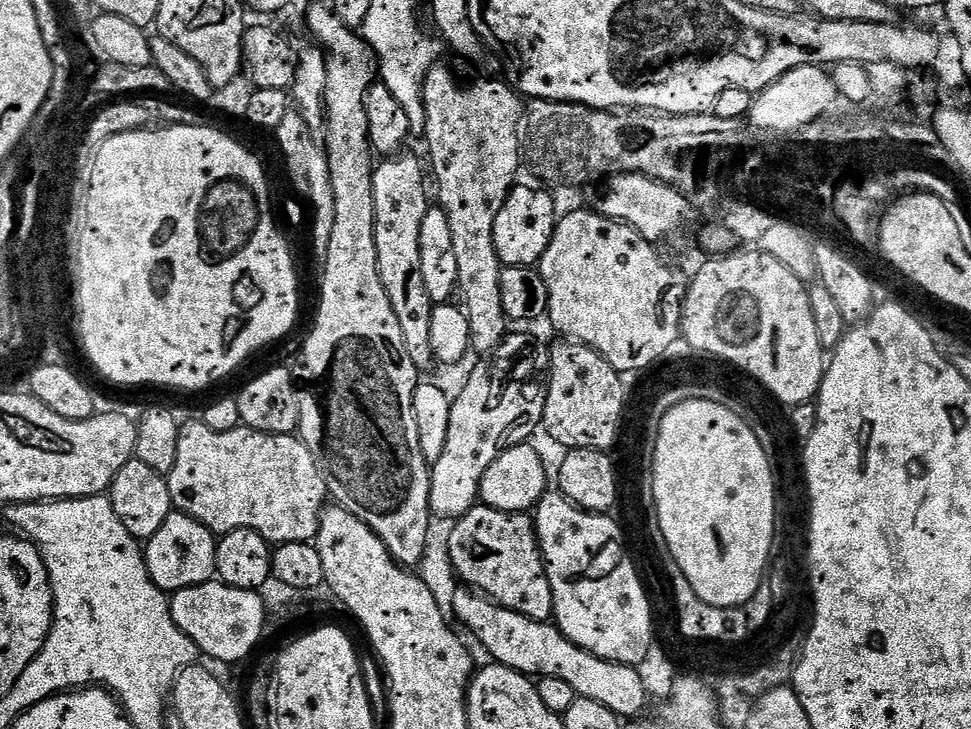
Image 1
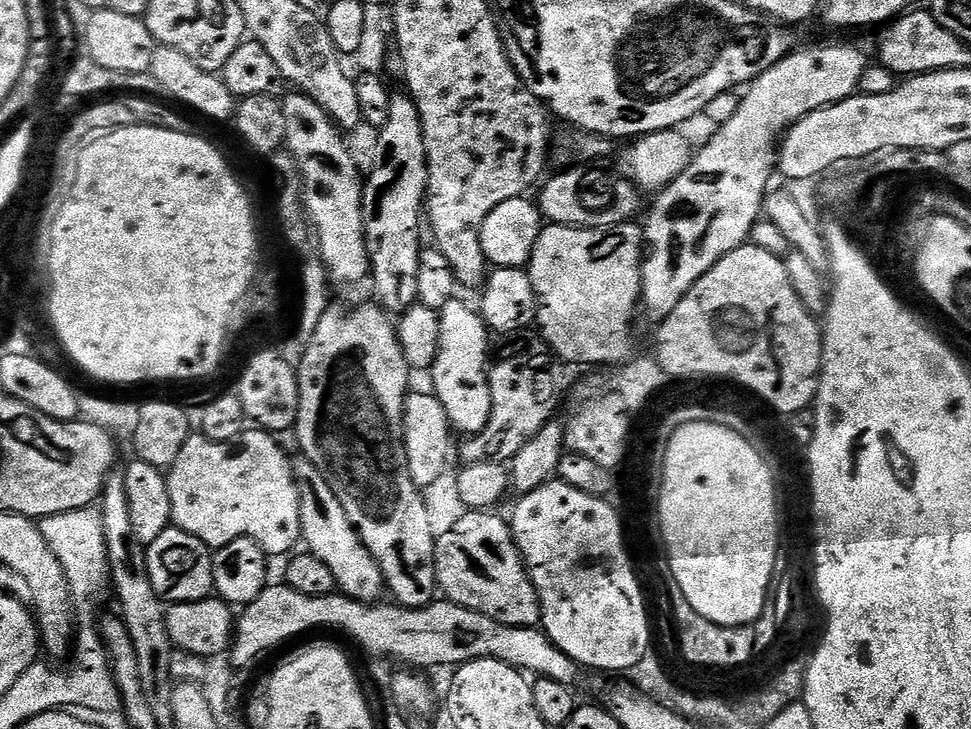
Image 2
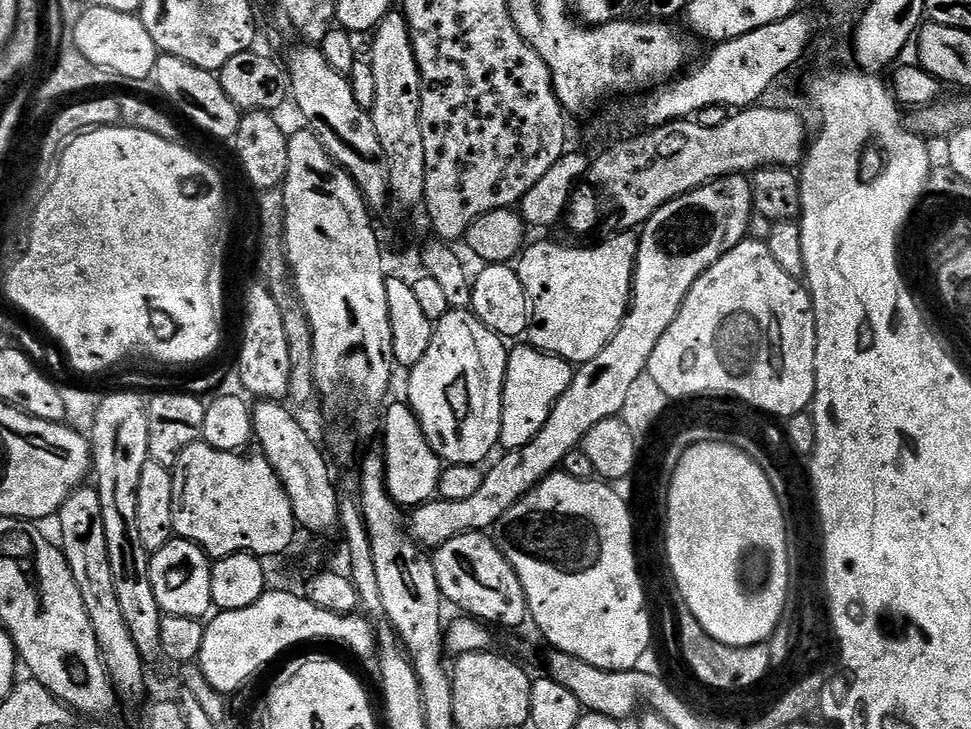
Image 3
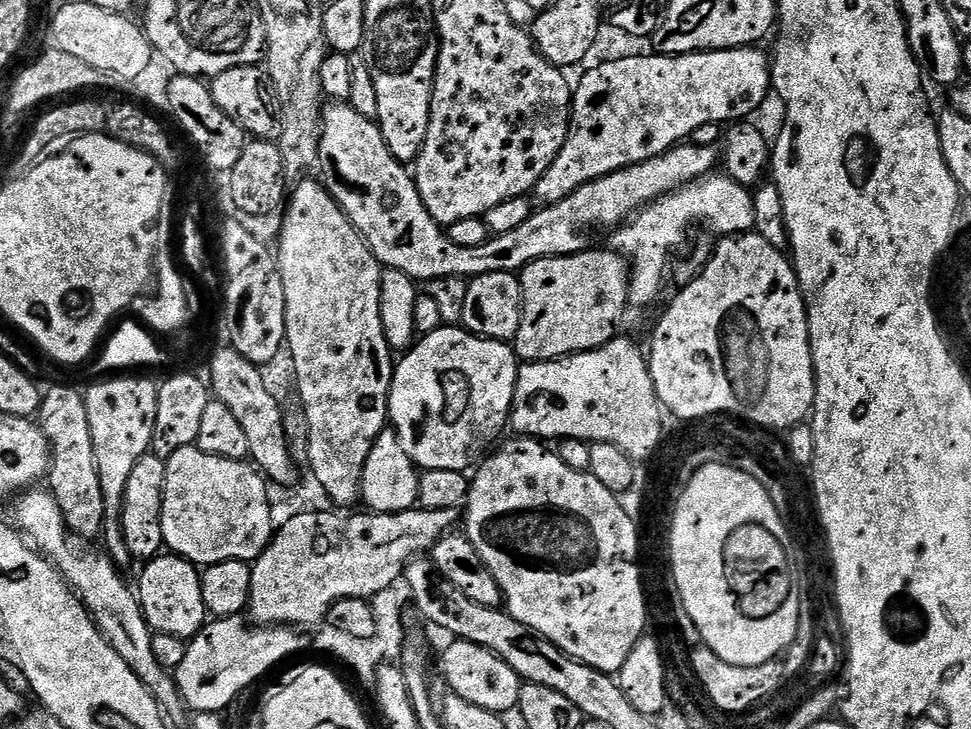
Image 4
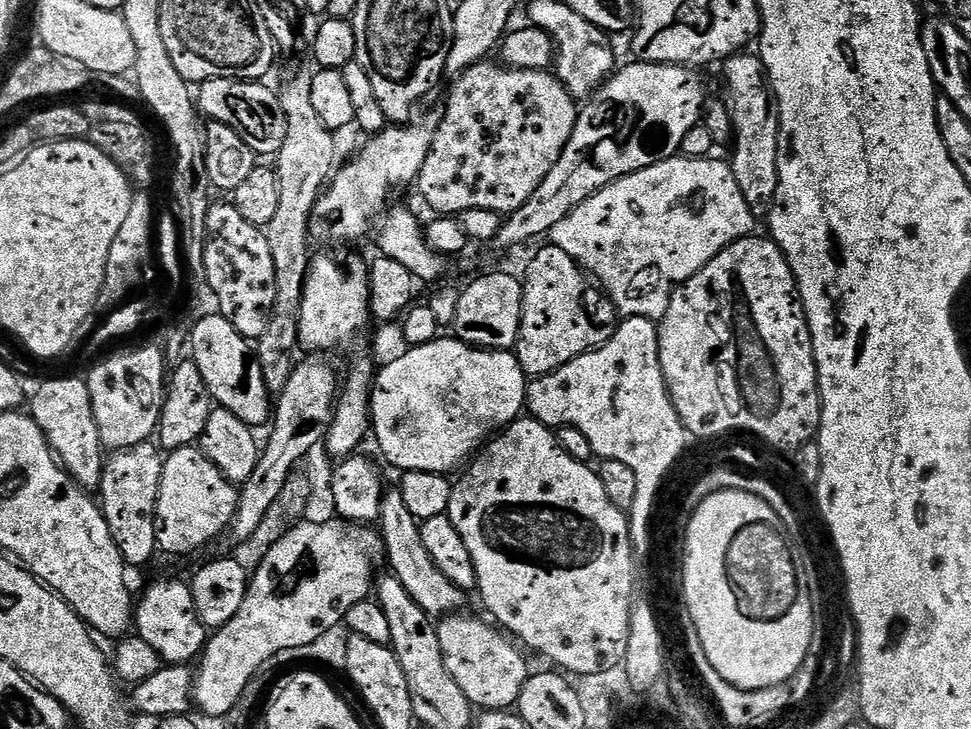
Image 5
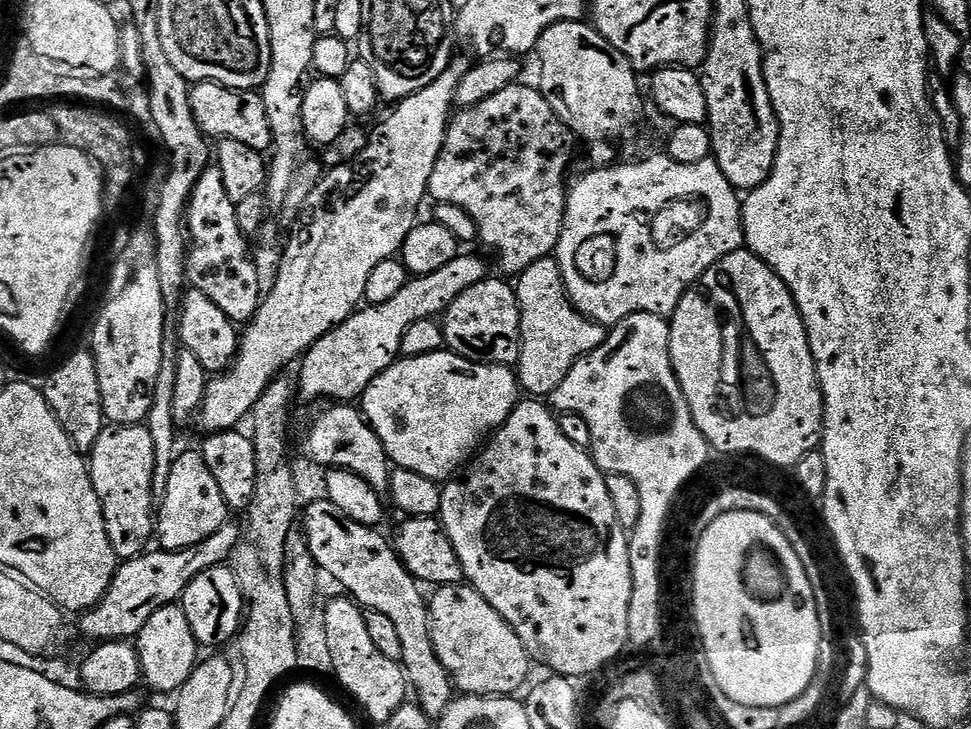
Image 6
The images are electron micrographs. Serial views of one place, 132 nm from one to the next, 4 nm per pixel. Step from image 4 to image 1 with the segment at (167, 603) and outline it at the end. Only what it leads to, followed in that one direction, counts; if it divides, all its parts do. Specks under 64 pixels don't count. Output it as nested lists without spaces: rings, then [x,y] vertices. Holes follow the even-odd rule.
[[[173,510],[166,522],[162,522],[158,534],[154,534],[146,542],[144,561],[148,567],[148,577],[165,594],[205,584],[216,576],[217,543],[217,537],[211,528],[195,520],[193,516]]]

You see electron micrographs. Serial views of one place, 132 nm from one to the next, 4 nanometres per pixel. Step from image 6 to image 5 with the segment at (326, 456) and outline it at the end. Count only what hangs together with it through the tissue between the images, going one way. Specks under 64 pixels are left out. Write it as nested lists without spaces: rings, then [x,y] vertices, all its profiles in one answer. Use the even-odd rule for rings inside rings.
[[[392,486],[385,491],[378,524],[382,529],[384,556],[392,567],[389,568],[391,575],[396,576],[402,586],[406,586],[406,592],[410,594],[410,598],[414,598],[414,602],[418,602],[418,606],[422,606],[424,613],[433,618],[463,613],[465,589],[454,586],[454,582],[450,582],[450,578],[446,578],[446,574],[438,570],[434,558],[430,558],[430,553],[422,543],[421,521],[416,520],[414,514],[410,514],[399,487]]]

